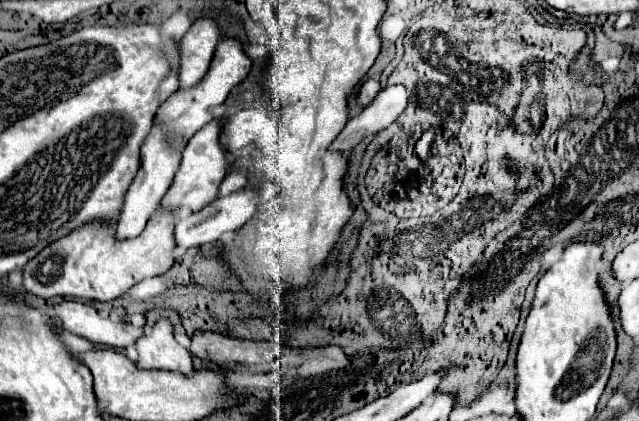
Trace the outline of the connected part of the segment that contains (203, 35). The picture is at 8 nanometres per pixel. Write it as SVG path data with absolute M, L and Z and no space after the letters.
M197 19L181 39L179 89L195 87L209 71L219 43L219 29L211 19Z

